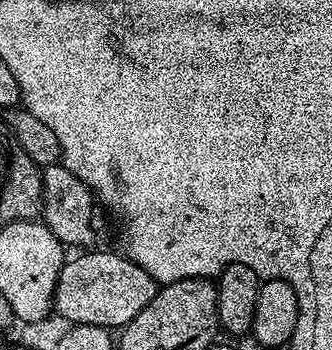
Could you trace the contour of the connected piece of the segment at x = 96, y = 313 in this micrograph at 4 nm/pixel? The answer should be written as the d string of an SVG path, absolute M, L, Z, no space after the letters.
M84 250L76 257L65 259L52 299L55 315L69 320L69 325L93 324L109 330L123 329L156 297L158 285L142 266L116 252Z

